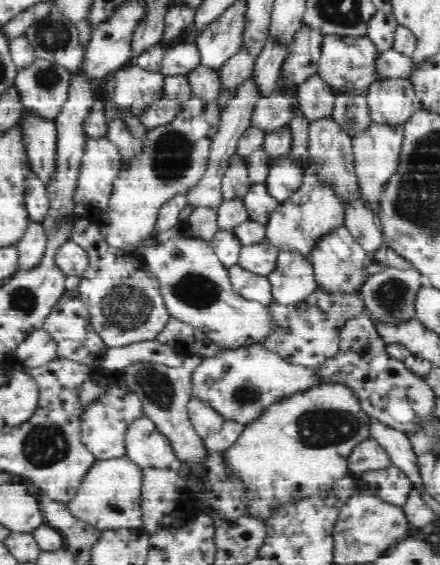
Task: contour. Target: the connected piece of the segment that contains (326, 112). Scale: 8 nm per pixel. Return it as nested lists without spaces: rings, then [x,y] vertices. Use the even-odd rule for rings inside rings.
[[[318,75],[298,88],[296,94],[299,99],[299,112],[307,122],[333,119],[336,96],[331,86],[321,81]]]

